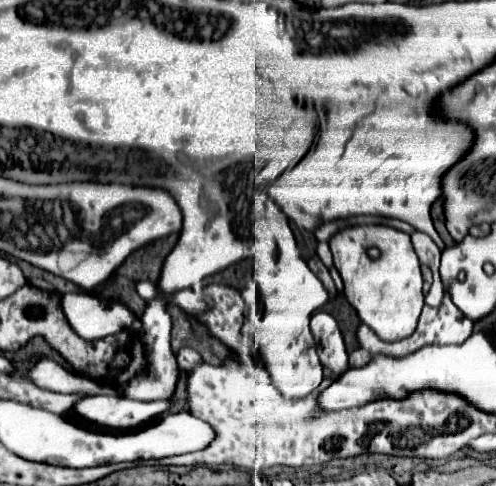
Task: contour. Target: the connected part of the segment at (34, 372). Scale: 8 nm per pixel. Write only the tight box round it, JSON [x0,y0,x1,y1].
[29,358,115,394]

